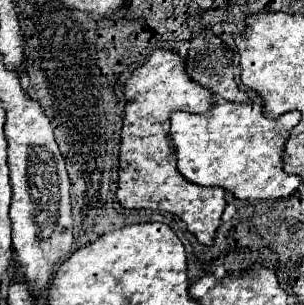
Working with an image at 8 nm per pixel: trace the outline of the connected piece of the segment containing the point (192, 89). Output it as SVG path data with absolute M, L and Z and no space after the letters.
M155 49L149 61L133 71L125 81L127 97L121 149L119 149L119 183L117 199L125 209L153 209L179 215L199 243L213 243L221 213L225 209L225 191L221 187L197 187L183 179L175 167L175 151L169 139L169 117L175 111L203 113L213 103L213 93L193 83L183 67L183 61L165 49Z

